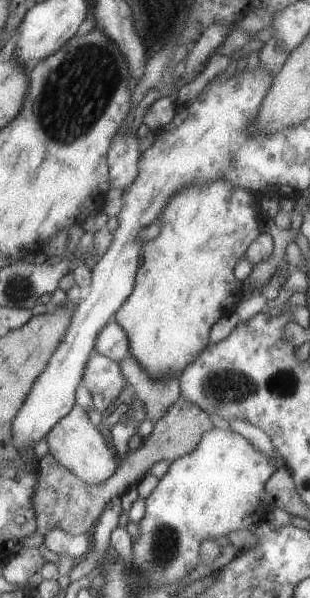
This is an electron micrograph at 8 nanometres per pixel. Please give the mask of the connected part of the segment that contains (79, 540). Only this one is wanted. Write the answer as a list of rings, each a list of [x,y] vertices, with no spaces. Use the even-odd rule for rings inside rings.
[[[56,527],[47,530],[43,544],[50,552],[71,556],[76,561],[82,558],[82,554],[86,555],[91,545],[86,534],[71,535]]]

